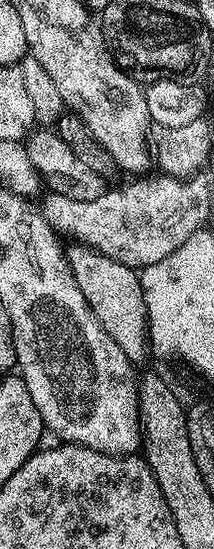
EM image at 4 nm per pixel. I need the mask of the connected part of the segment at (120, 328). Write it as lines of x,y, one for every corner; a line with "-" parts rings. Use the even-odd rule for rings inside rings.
71,243
66,246
67,262
77,279
77,287
81,295
85,295
85,303
89,303
89,311
101,323
105,335
125,351
125,355
133,363
140,363
149,357
147,340
147,308
145,295
141,291
139,273
125,267
125,263
117,263
117,259
109,259
96,253
87,245

